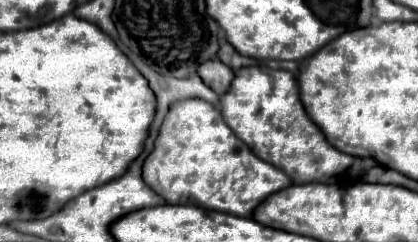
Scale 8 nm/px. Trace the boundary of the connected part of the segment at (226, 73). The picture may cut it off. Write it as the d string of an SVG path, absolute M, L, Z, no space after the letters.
M210 59L206 63L200 63L198 65L198 75L218 95L222 95L222 91L226 91L226 87L230 85L230 79L234 77L232 69L226 67L220 59Z

